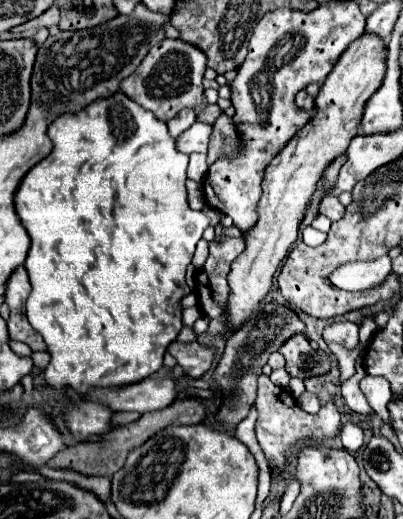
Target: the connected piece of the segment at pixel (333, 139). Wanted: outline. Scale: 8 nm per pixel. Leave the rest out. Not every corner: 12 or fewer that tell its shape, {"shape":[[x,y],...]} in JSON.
{"shape":[[364,34],[312,120],[266,166],[258,222],[228,274],[224,336],[264,302],[324,168],[386,72]]}

